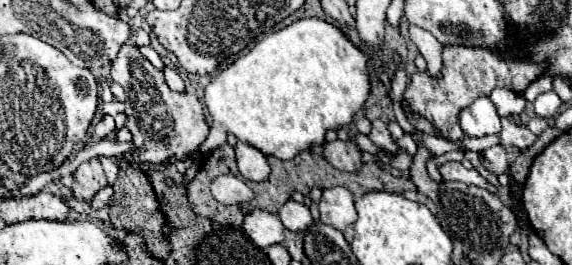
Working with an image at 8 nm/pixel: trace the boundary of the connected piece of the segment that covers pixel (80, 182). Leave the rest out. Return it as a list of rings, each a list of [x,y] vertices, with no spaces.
[[[99,159],[81,163],[75,169],[73,177],[75,181],[73,181],[71,191],[79,201],[91,201],[96,193],[108,184]]]

